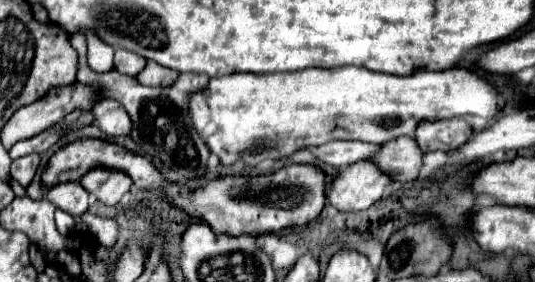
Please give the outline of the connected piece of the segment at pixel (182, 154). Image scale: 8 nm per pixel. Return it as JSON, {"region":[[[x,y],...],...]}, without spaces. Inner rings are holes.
{"region":[[[75,34],[71,36],[71,46],[79,54],[79,70],[77,70],[77,80],[83,84],[95,84],[103,88],[103,96],[119,100],[125,110],[129,112],[133,120],[133,132],[131,138],[139,144],[143,154],[147,154],[151,160],[157,164],[163,164],[167,168],[177,170],[185,180],[191,178],[201,178],[205,174],[205,164],[209,158],[209,148],[199,136],[199,132],[193,126],[191,114],[189,114],[189,98],[197,90],[207,88],[209,76],[203,74],[181,74],[177,84],[173,88],[145,88],[137,84],[135,76],[125,76],[119,74],[117,70],[109,70],[103,74],[93,72],[87,66],[87,42],[85,36]]]}

